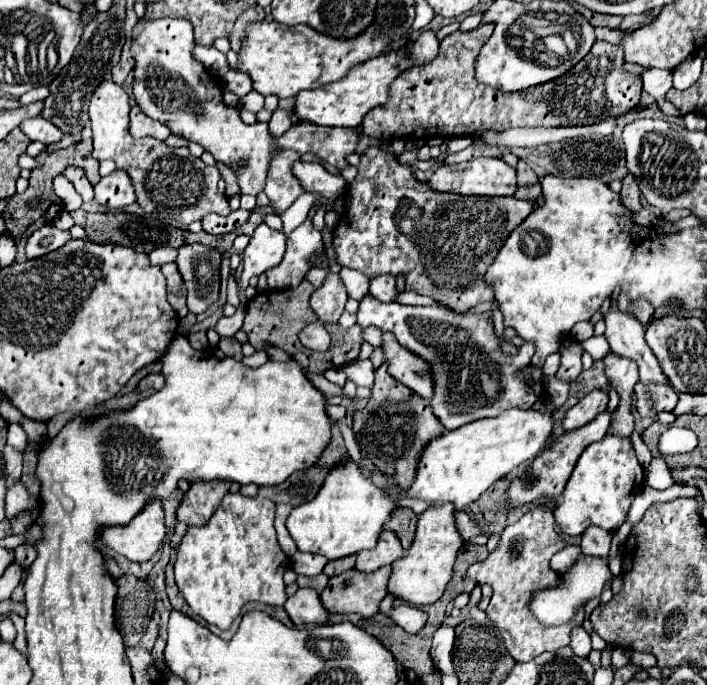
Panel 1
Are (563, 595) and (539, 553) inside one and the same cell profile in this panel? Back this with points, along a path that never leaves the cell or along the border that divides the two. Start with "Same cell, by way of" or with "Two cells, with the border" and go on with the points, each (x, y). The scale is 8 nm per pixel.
Two cells, with the border (561, 576), (561, 584), (559, 584), (554, 589), (538, 590), (538, 593), (534, 594), (533, 598)

